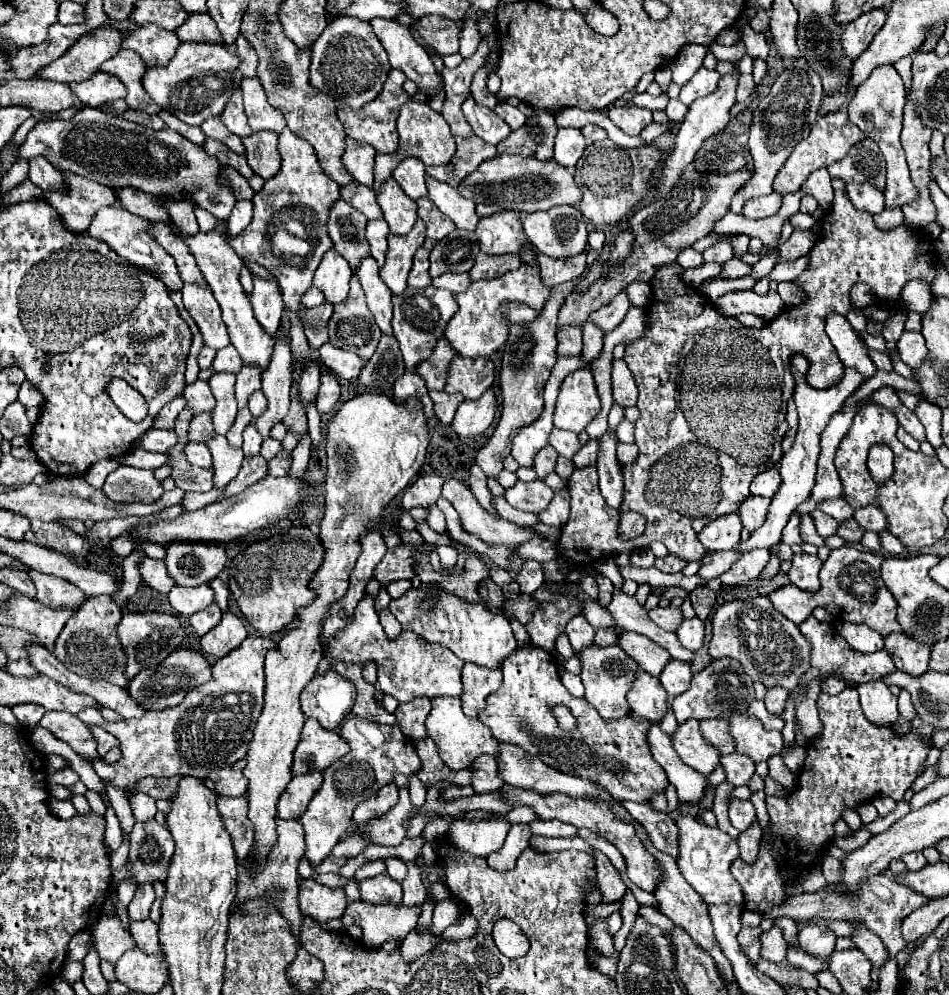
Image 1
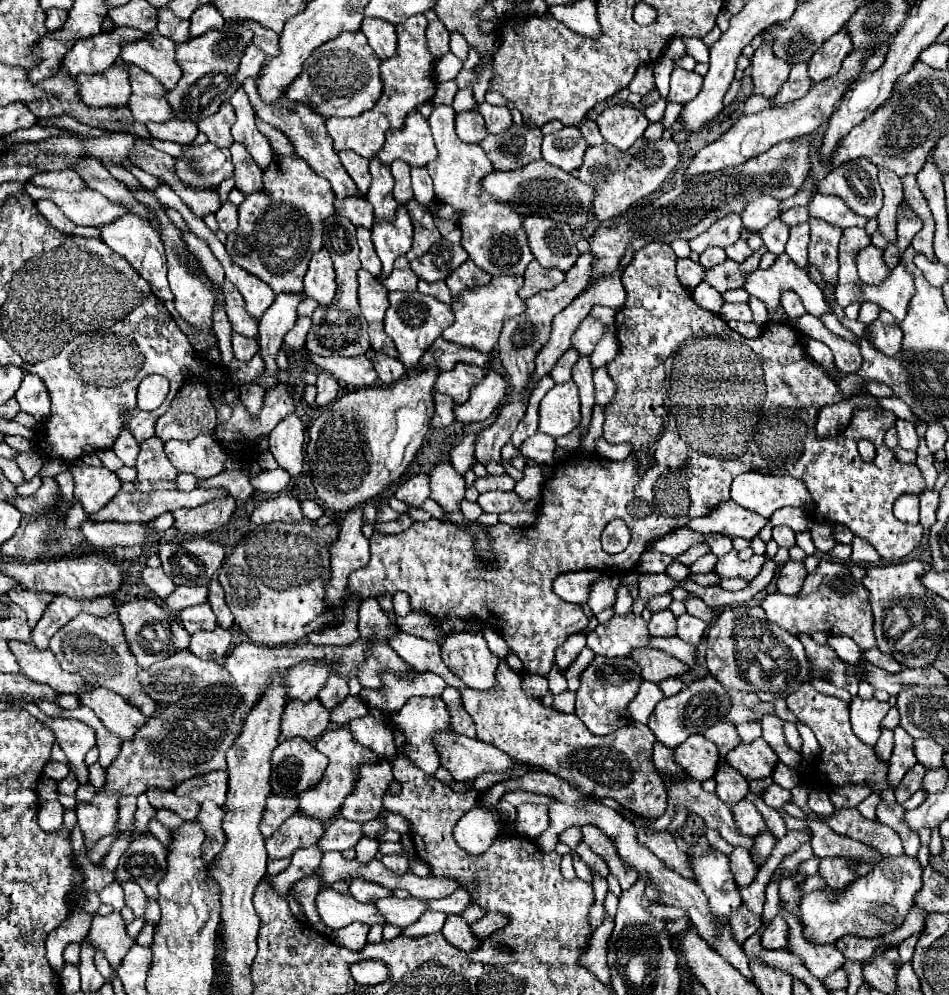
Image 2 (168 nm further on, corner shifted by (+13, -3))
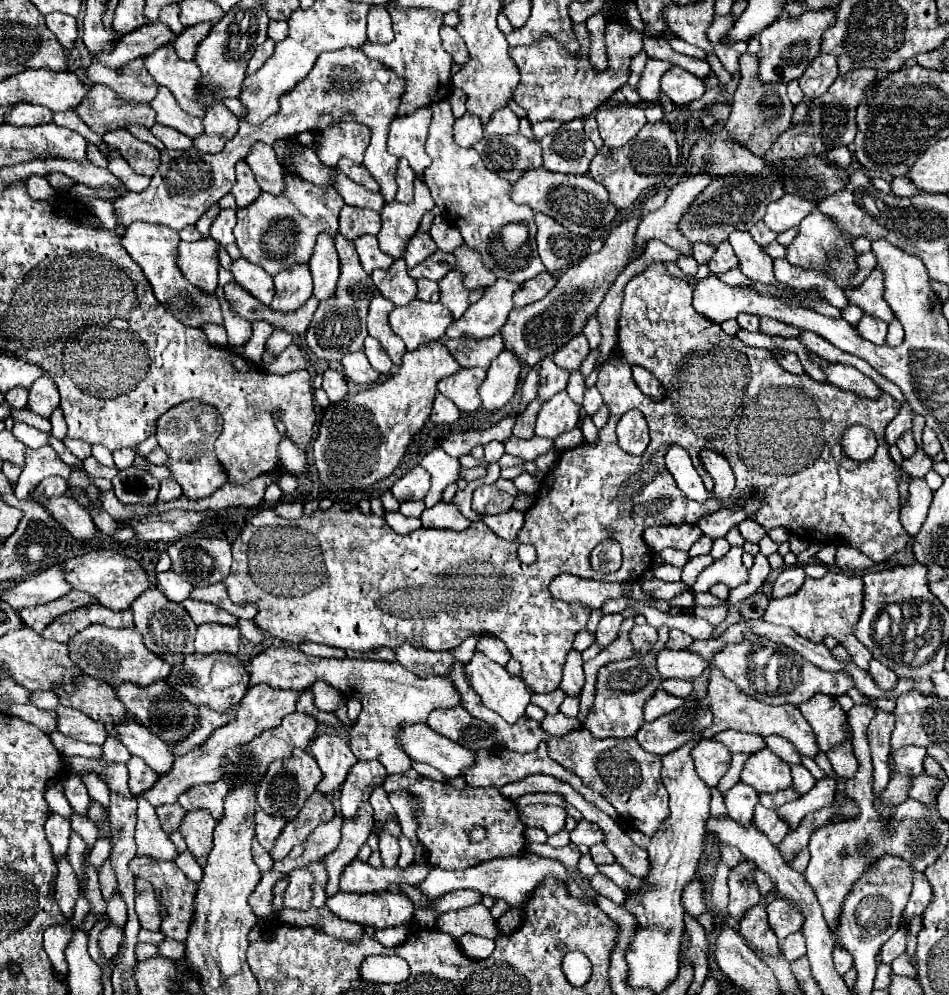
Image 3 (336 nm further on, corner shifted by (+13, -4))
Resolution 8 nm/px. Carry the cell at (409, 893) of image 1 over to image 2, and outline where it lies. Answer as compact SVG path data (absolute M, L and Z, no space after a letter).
M398 853L382 857L382 863L394 873L406 873L408 871L408 859L404 855L398 855Z

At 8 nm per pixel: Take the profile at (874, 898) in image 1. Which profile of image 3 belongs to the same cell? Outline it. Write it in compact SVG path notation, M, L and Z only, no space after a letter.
M906 954L898 956L898 958L892 962L892 970L894 970L896 974L916 978L916 966L912 964L912 960L908 960L908 956L906 956Z

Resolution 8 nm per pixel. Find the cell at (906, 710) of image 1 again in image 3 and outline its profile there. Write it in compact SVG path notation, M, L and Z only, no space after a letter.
M876 712L876 718L868 726L868 738L872 748L872 762L874 762L874 796L880 796L888 782L888 754L890 754L890 734L894 730L894 714L890 712Z

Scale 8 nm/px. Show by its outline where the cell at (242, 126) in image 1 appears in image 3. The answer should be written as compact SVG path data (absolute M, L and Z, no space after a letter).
M212 104L212 108L206 110L202 124L204 132L194 138L194 148L200 152L216 154L238 132L240 118L230 112L224 104Z

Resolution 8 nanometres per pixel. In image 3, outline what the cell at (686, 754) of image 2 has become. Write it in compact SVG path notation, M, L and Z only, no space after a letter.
M698 740L692 748L692 760L696 774L708 784L716 786L718 780L726 774L730 764L730 750L716 740Z

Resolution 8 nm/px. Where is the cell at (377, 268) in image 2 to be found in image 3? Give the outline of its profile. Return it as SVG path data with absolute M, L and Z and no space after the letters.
M364 234L360 238L354 240L354 246L356 246L356 252L360 256L360 264L362 268L370 274L372 270L376 268L382 268L382 270L388 270L394 262L394 258L390 258L388 254L380 252L378 248L378 240L376 236L370 236L370 234Z

